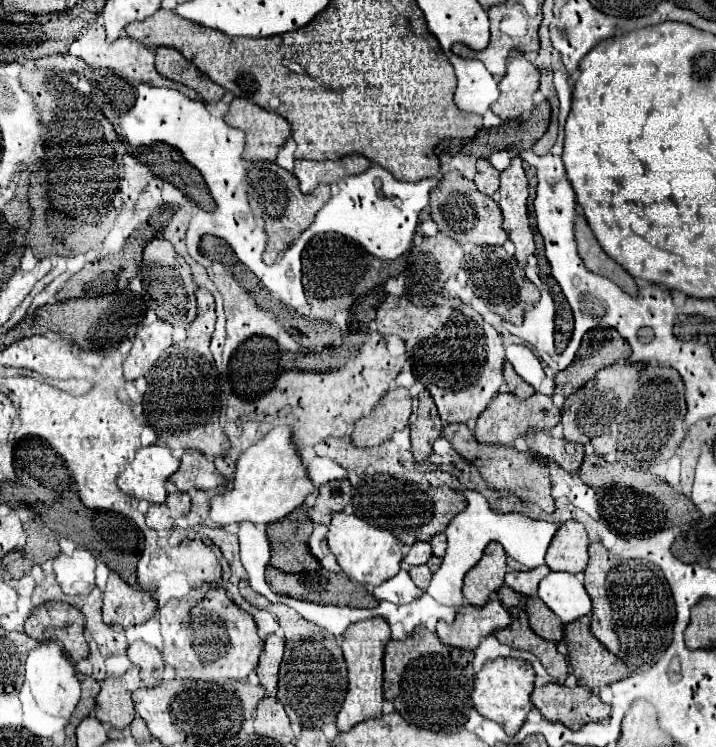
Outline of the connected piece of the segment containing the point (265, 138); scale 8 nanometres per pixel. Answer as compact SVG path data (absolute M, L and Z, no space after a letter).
M234 98L224 120L246 132L244 160L274 162L278 148L290 138L290 124L276 112L262 110L248 98Z

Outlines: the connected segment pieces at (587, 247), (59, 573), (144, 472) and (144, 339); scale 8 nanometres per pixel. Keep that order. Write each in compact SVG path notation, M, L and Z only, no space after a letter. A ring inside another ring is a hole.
M578 210L578 218L576 218L576 242L578 242L580 258L584 260L588 270L616 282L616 286L624 288L626 294L632 294L632 296L638 294L636 280L600 248L600 244L596 242L594 234L588 228L588 222L580 210Z
M74 550L72 556L60 554L54 560L54 574L64 594L80 596L80 578L94 578L96 560L88 550Z
M166 446L140 448L126 470L118 476L118 488L138 500L160 504L166 500L166 482L178 470L176 460Z
M162 320L148 326L146 332L140 332L134 338L134 346L124 362L124 378L136 380L146 376L152 364L162 356L162 352L172 344L172 326Z

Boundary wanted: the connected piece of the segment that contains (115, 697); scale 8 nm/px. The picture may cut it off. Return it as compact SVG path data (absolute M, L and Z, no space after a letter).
M130 668L120 678L106 678L102 682L102 690L96 696L96 718L112 728L124 730L136 716L134 704L132 704L132 690L140 686L138 668Z

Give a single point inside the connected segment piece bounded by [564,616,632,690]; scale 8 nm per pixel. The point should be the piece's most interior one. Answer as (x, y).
(592, 664)

